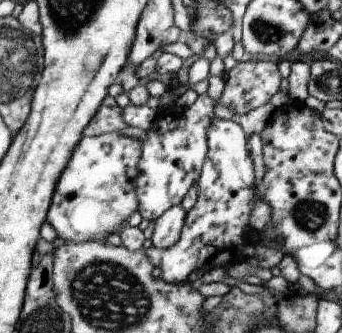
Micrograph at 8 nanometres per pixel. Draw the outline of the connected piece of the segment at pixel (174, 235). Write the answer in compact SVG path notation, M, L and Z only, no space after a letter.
M181 204L170 207L154 222L155 228L152 235L152 245L155 248L167 249L174 246L179 239L186 211Z

